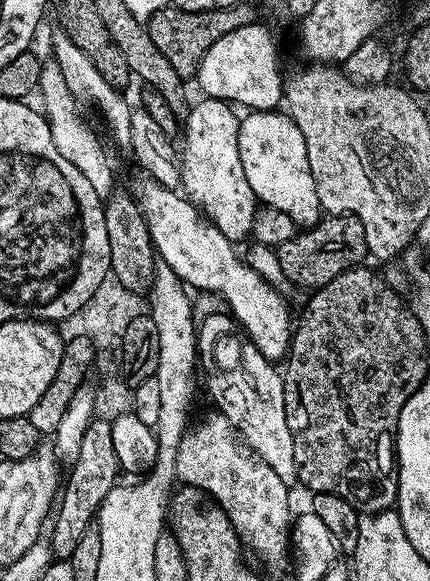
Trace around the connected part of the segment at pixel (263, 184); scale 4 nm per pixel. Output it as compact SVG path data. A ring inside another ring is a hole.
M262 109L247 115L249 117L245 116L240 123L238 151L242 155L242 171L246 171L246 179L257 202L278 207L278 211L286 211L297 226L315 225L322 216L322 210L302 131L298 131L294 119L284 111Z

